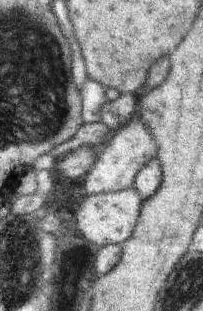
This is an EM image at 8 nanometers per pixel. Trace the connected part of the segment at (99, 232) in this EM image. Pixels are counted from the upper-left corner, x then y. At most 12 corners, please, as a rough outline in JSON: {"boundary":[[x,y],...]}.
{"boundary":[[133,187],[82,194],[79,232],[99,247],[132,235],[141,197]]}

